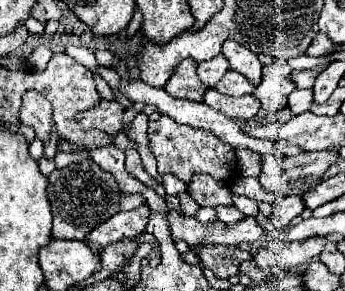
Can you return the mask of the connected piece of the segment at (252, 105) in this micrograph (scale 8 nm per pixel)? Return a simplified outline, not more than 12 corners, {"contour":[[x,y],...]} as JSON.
{"contour":[[205,92],[205,104],[229,118],[253,118],[261,108],[253,94],[233,98]]}

